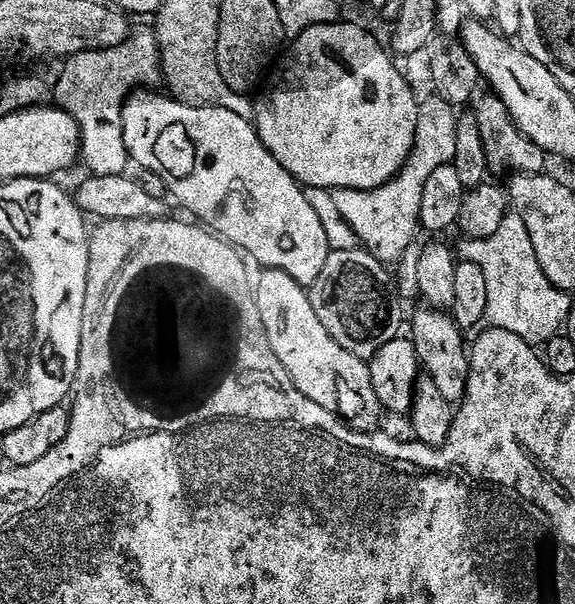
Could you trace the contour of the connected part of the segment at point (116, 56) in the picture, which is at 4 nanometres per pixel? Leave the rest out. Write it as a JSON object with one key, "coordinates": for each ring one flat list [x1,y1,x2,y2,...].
{"coordinates":[[148,23,137,24,133,27,128,39,116,47,86,51,71,56,63,63,63,70,54,88,55,105,64,112,71,114,80,128,81,159,84,160,88,172,93,176,123,176,127,173,127,166,130,165,130,157,126,150,124,140,124,119,123,111,128,97,135,93,144,82,144,54,145,52,155,53,158,45,156,43,153,27]]}

